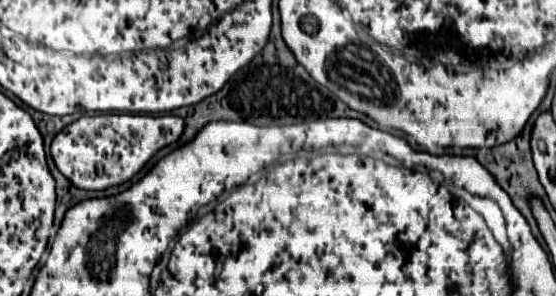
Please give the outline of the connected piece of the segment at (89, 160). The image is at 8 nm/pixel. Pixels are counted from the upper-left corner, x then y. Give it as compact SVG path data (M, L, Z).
M131 113L85 115L61 133L51 143L51 155L57 169L71 179L75 187L89 191L103 191L131 179L163 145L175 143L183 133L183 119L175 115L151 117Z

